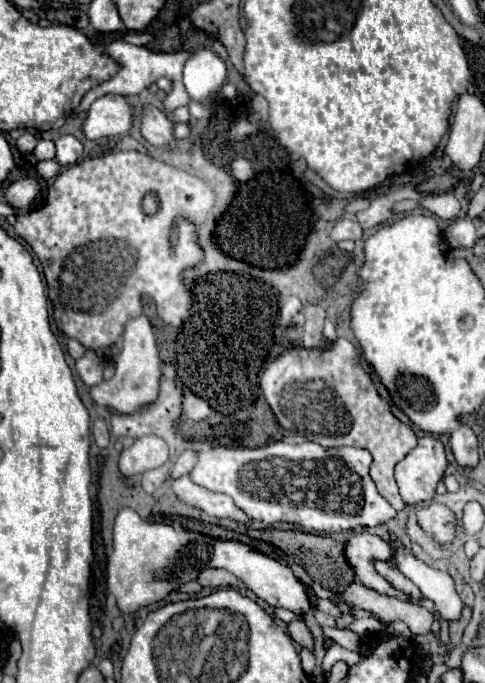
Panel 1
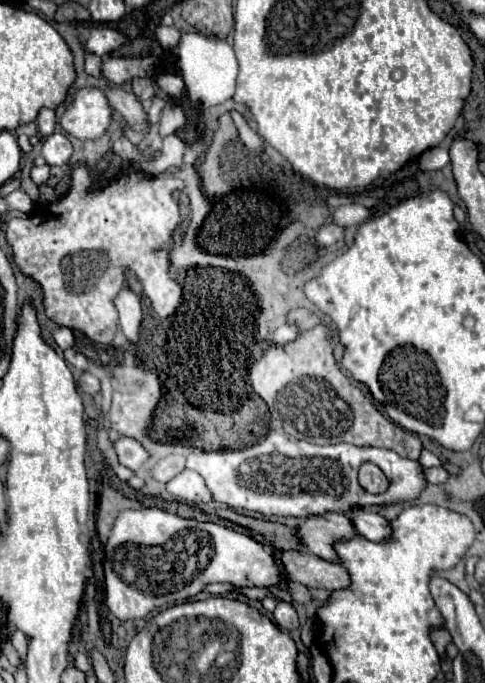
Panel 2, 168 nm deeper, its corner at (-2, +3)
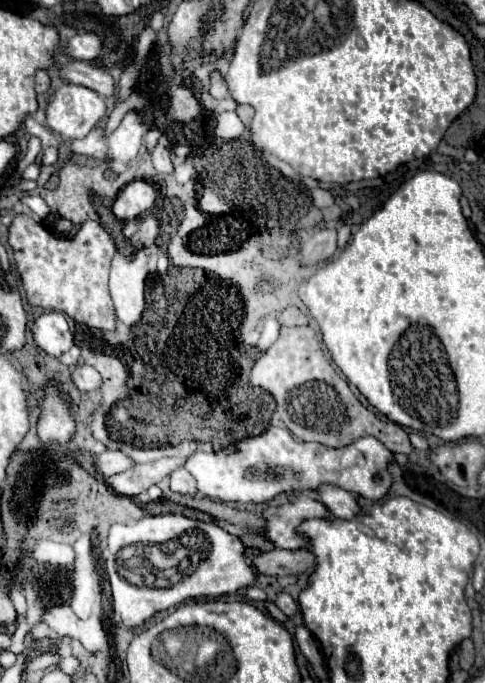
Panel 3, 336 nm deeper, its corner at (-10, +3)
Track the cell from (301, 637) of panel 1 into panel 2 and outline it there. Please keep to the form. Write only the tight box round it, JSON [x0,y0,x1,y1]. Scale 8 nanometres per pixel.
[273,601,299,631]

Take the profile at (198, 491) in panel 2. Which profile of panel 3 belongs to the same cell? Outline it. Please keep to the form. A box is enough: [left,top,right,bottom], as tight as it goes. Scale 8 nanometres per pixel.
[171,467,197,495]

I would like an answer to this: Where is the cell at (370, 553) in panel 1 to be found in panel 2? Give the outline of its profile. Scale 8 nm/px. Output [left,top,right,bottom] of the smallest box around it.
[295,513,355,561]

